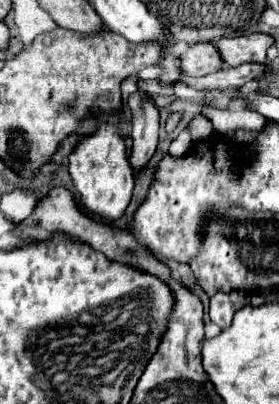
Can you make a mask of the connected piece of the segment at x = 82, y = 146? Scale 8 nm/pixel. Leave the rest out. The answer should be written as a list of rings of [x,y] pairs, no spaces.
[[[102,124],[94,135],[82,139],[76,145],[68,161],[70,161],[68,171],[70,171],[76,193],[80,195],[82,205],[90,213],[96,213],[104,219],[110,219],[110,221],[120,219],[132,199],[134,175],[132,175],[132,165],[128,161],[128,155],[126,155],[124,139],[118,135],[118,131]]]

